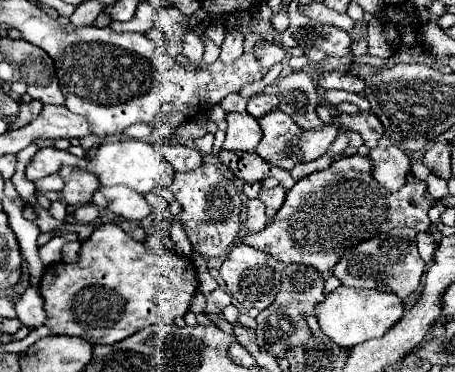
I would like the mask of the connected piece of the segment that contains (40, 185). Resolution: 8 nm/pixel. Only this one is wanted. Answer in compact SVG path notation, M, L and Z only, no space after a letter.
M53 173L53 175L47 175L43 179L39 179L35 183L37 189L43 189L43 191L61 191L61 187L65 187L65 183L61 183L61 175L59 173Z

